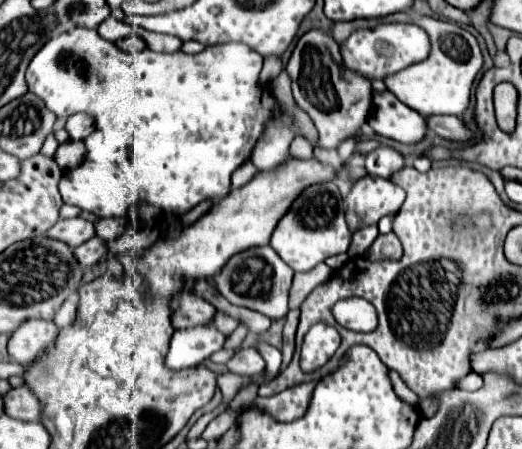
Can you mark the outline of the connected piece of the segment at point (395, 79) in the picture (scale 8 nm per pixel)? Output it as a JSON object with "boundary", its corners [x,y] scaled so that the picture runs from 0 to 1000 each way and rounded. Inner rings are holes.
{"boundary":[[[807,38],[799,47],[799,56],[807,56],[822,73],[830,114],[826,114],[822,131],[795,140],[787,149],[764,158],[761,167],[738,171],[741,198],[768,229],[803,247],[803,256],[810,256],[810,261],[887,256],[898,238],[902,189],[925,149],[925,122],[921,122],[914,87],[895,65],[879,60],[875,51],[860,51],[860,47],[830,42],[830,38]]]}

